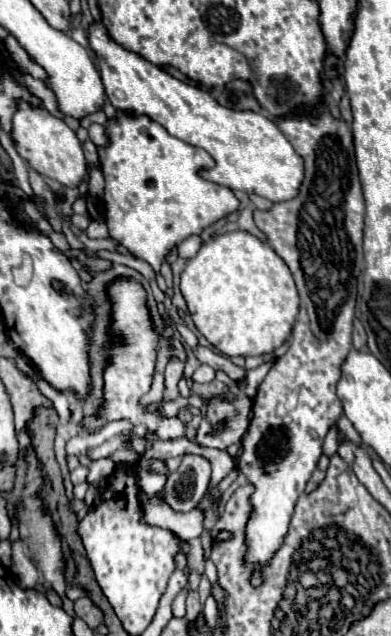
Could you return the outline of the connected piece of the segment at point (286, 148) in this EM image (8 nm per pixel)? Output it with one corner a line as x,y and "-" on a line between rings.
95,23
89,31
89,43
99,57
105,95
115,109
147,115
161,123
173,137
205,149
215,159
215,167
203,171
203,177
217,185
247,195
255,193
273,203
297,197
297,189
305,177
305,167
301,155
295,153
293,145
271,119
253,111
233,111
219,105
209,93
171,77
157,65
123,49
109,37
101,23

